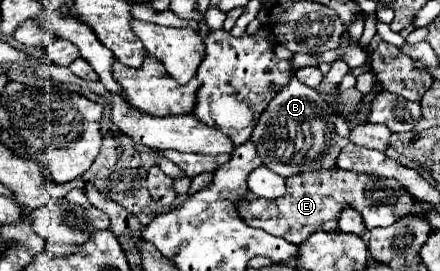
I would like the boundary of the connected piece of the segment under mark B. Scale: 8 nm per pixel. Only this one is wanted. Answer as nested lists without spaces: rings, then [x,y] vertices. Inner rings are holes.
[[[292,73],[290,83],[278,91],[266,111],[258,117],[250,139],[256,145],[264,167],[288,179],[290,175],[306,171],[336,169],[334,159],[338,159],[338,151],[342,151],[342,147],[350,141],[350,125],[334,111],[334,107],[330,107],[320,91],[306,87],[298,81],[296,73]]]

